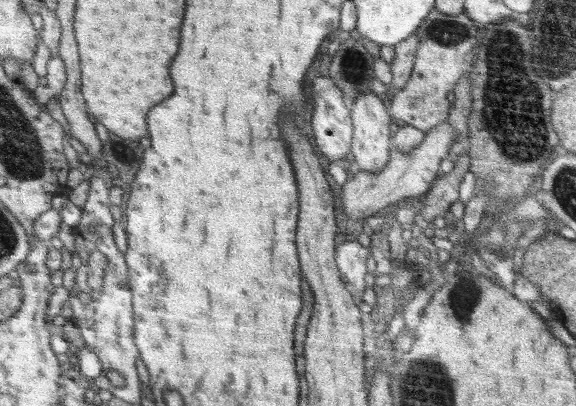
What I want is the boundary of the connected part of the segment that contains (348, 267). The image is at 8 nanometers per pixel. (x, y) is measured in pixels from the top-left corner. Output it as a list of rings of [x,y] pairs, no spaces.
[[[360,239],[343,241],[336,250],[336,263],[340,271],[353,287],[361,305],[364,305],[362,295],[368,291],[368,257],[371,255],[370,247],[364,247]]]

